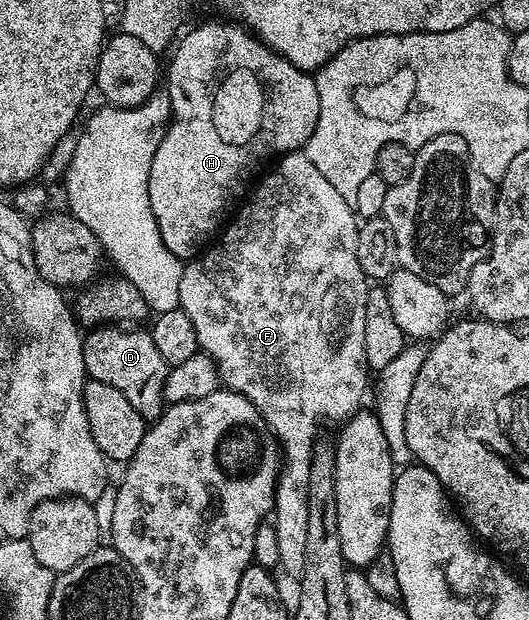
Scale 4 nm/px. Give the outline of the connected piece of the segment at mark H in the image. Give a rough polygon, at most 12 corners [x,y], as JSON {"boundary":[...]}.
{"boundary":[[244,25],[172,50],[149,198],[198,256],[244,173],[304,150],[314,74]]}

